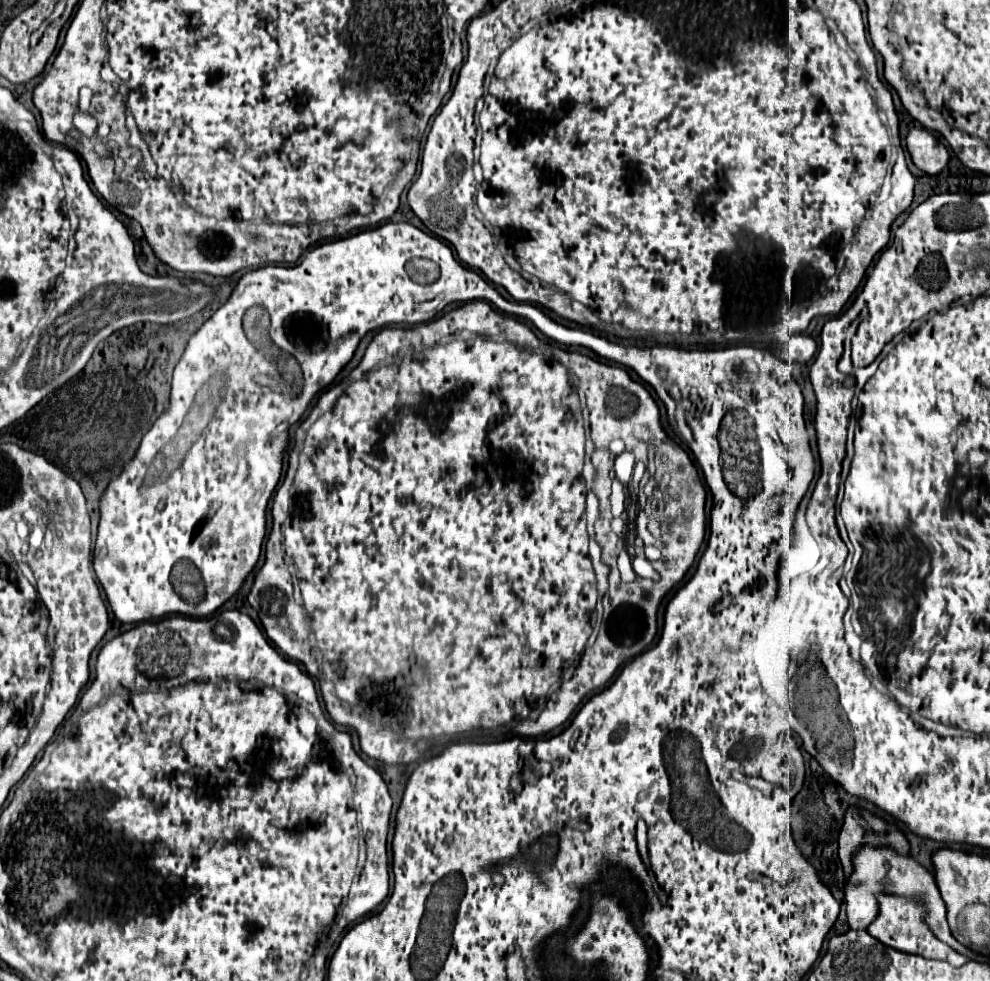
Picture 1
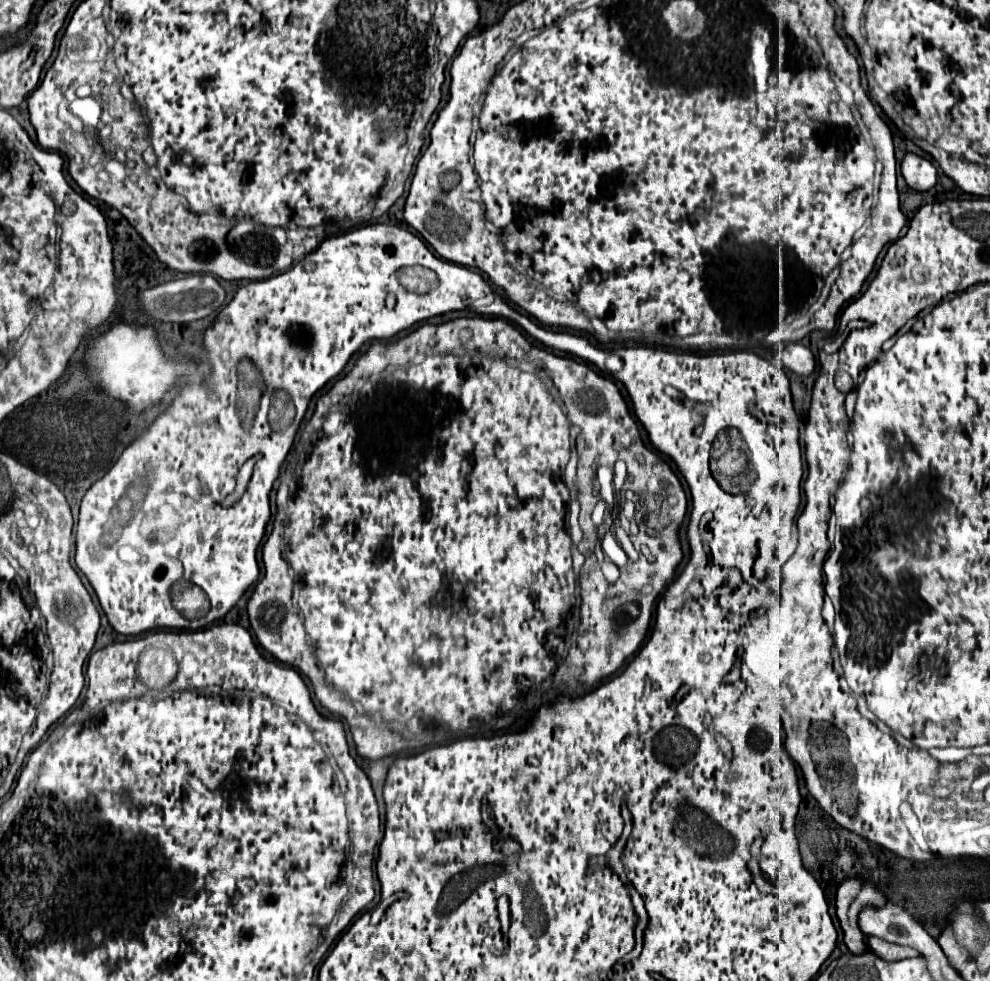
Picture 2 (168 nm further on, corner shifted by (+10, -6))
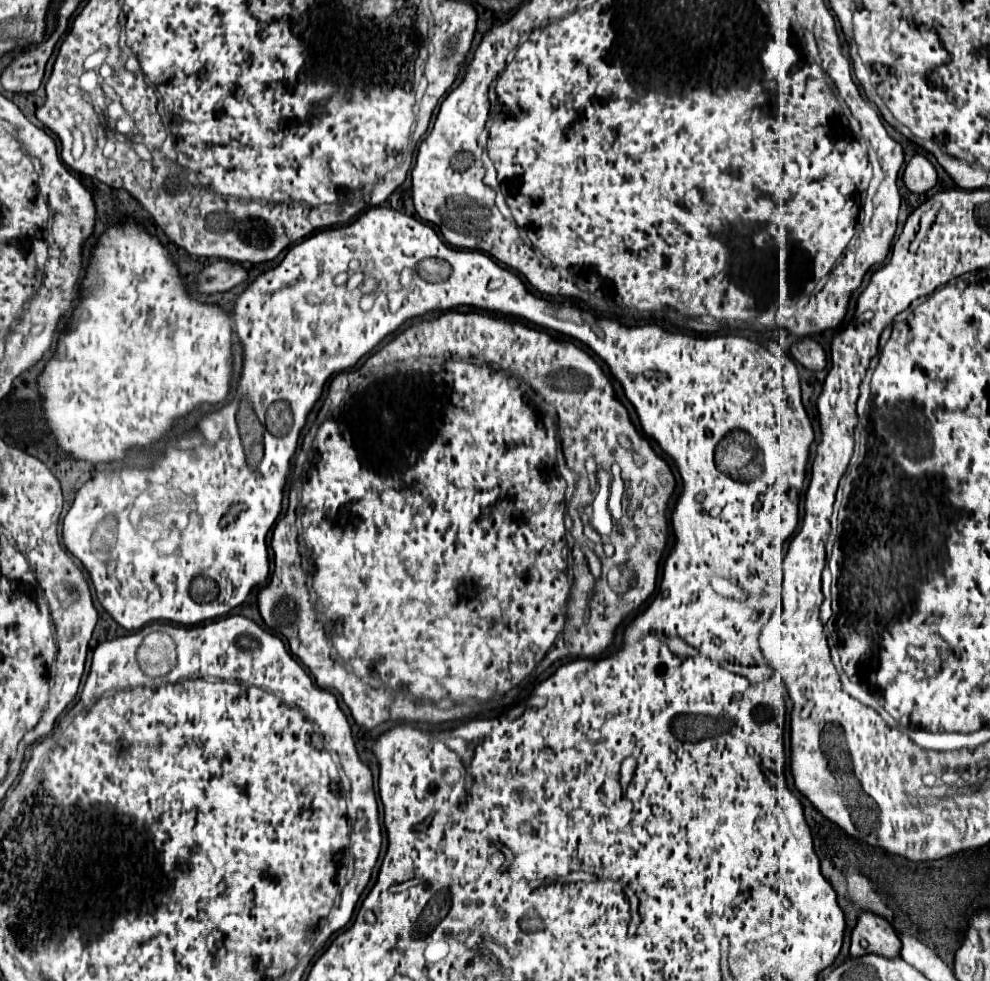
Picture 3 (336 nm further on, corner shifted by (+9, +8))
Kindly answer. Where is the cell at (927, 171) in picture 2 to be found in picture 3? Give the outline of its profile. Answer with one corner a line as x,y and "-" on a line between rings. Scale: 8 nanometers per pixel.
915,154
905,168
903,182
911,192
927,192
937,182
935,166
923,154

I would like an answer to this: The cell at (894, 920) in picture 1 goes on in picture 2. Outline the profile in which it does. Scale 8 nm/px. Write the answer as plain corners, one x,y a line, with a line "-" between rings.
874,936
868,938
868,944
870,944
870,950
874,950
876,956
884,958
884,960
904,960
904,958
914,958
918,956
918,952
914,952
912,948
906,948
906,946
896,946
896,944
890,944
886,940
878,940

